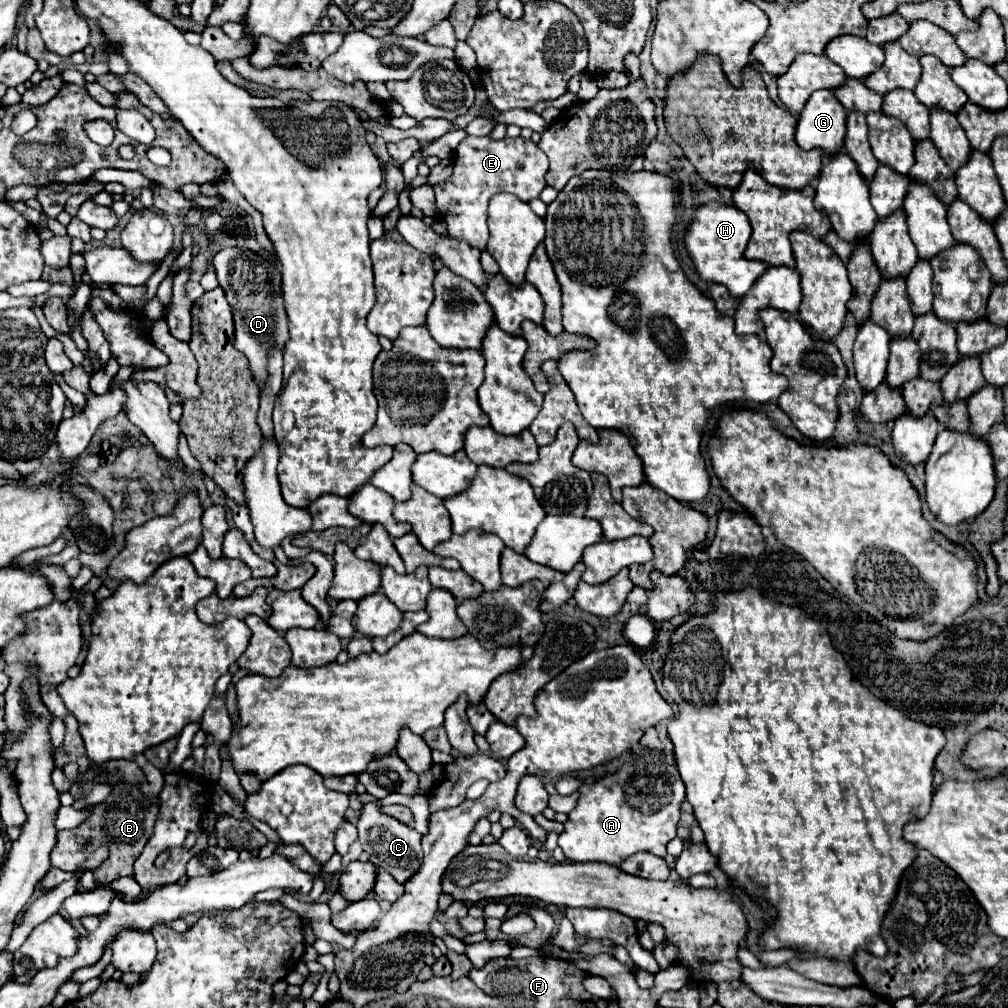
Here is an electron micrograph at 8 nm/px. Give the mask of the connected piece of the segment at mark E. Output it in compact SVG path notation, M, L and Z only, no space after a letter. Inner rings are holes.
M466 136L456 148L452 176L434 186L436 206L438 206L438 212L440 212L442 220L448 226L448 234L452 238L466 240L468 244L472 244L472 248L486 250L486 242L488 242L486 218L488 218L488 202L490 202L490 198L500 194L500 192L507 192L518 196L522 202L530 202L532 198L538 198L538 194L546 186L546 182L544 182L546 170L548 170L548 158L544 156L544 152L532 140L526 140L522 136L518 136L518 138L502 138L502 140L494 140L490 136Z

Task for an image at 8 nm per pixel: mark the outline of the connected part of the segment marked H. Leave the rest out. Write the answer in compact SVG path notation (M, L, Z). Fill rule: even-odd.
M710 202L696 210L694 220L686 234L686 248L690 258L696 264L696 270L704 282L716 282L728 288L728 292L736 298L742 298L754 282L766 272L766 264L760 260L746 260L744 250L750 238L748 216L740 212L736 206L728 206L722 202Z

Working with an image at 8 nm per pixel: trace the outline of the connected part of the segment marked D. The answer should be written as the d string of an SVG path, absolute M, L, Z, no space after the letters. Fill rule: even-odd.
M222 248L212 260L220 286L226 292L232 316L236 322L234 348L248 358L252 378L260 390L268 382L268 354L276 348L284 350L288 342L288 316L282 298L282 272L276 264L262 258L252 250Z

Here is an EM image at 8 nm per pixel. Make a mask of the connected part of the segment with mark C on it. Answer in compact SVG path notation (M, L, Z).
M366 802L362 806L362 814L360 814L356 828L358 828L358 840L364 848L364 852L370 856L370 862L374 862L374 864L378 864L378 868L390 872L400 884L404 884L418 872L418 868L422 864L422 848L420 848L422 836L414 828L380 812L378 802Z

